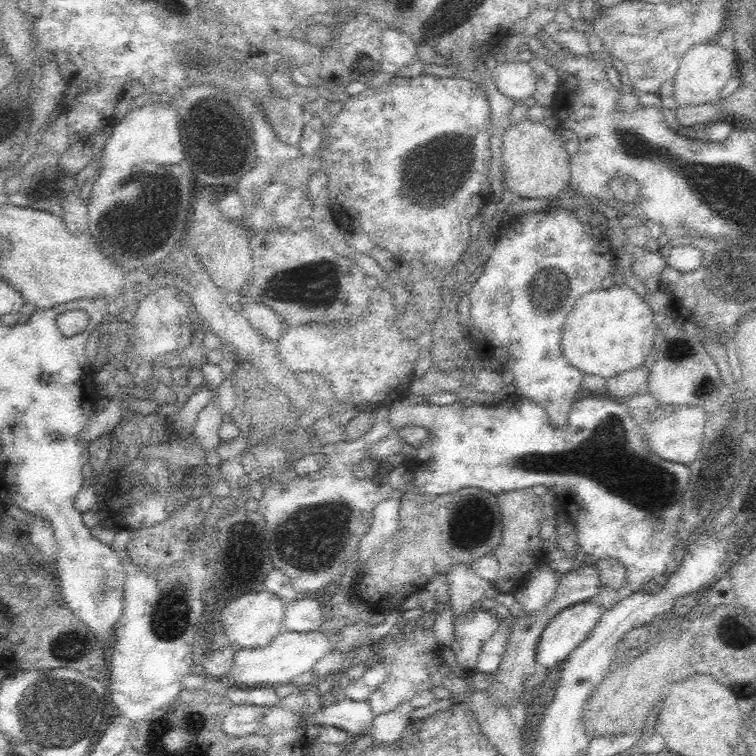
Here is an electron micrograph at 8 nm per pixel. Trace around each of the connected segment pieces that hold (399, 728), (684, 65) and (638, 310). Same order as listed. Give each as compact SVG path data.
M404 701L387 714L375 717L372 727L369 729L374 740L378 742L395 741L406 728L406 724L411 722L412 710L412 702Z
M714 41L716 46L710 46L710 43L704 43L704 46L692 46L682 62L680 62L680 68L676 71L674 76L674 82L669 86L669 92L674 96L677 104L690 105L690 104L716 104L721 100L718 96L722 88L726 86L731 77L732 69L736 64L736 56L734 50L728 50Z
M628 284L594 290L592 294L578 298L574 310L568 314L562 336L562 354L578 370L602 378L612 378L625 370L638 368L654 349L658 325L653 320L656 317L642 292Z

